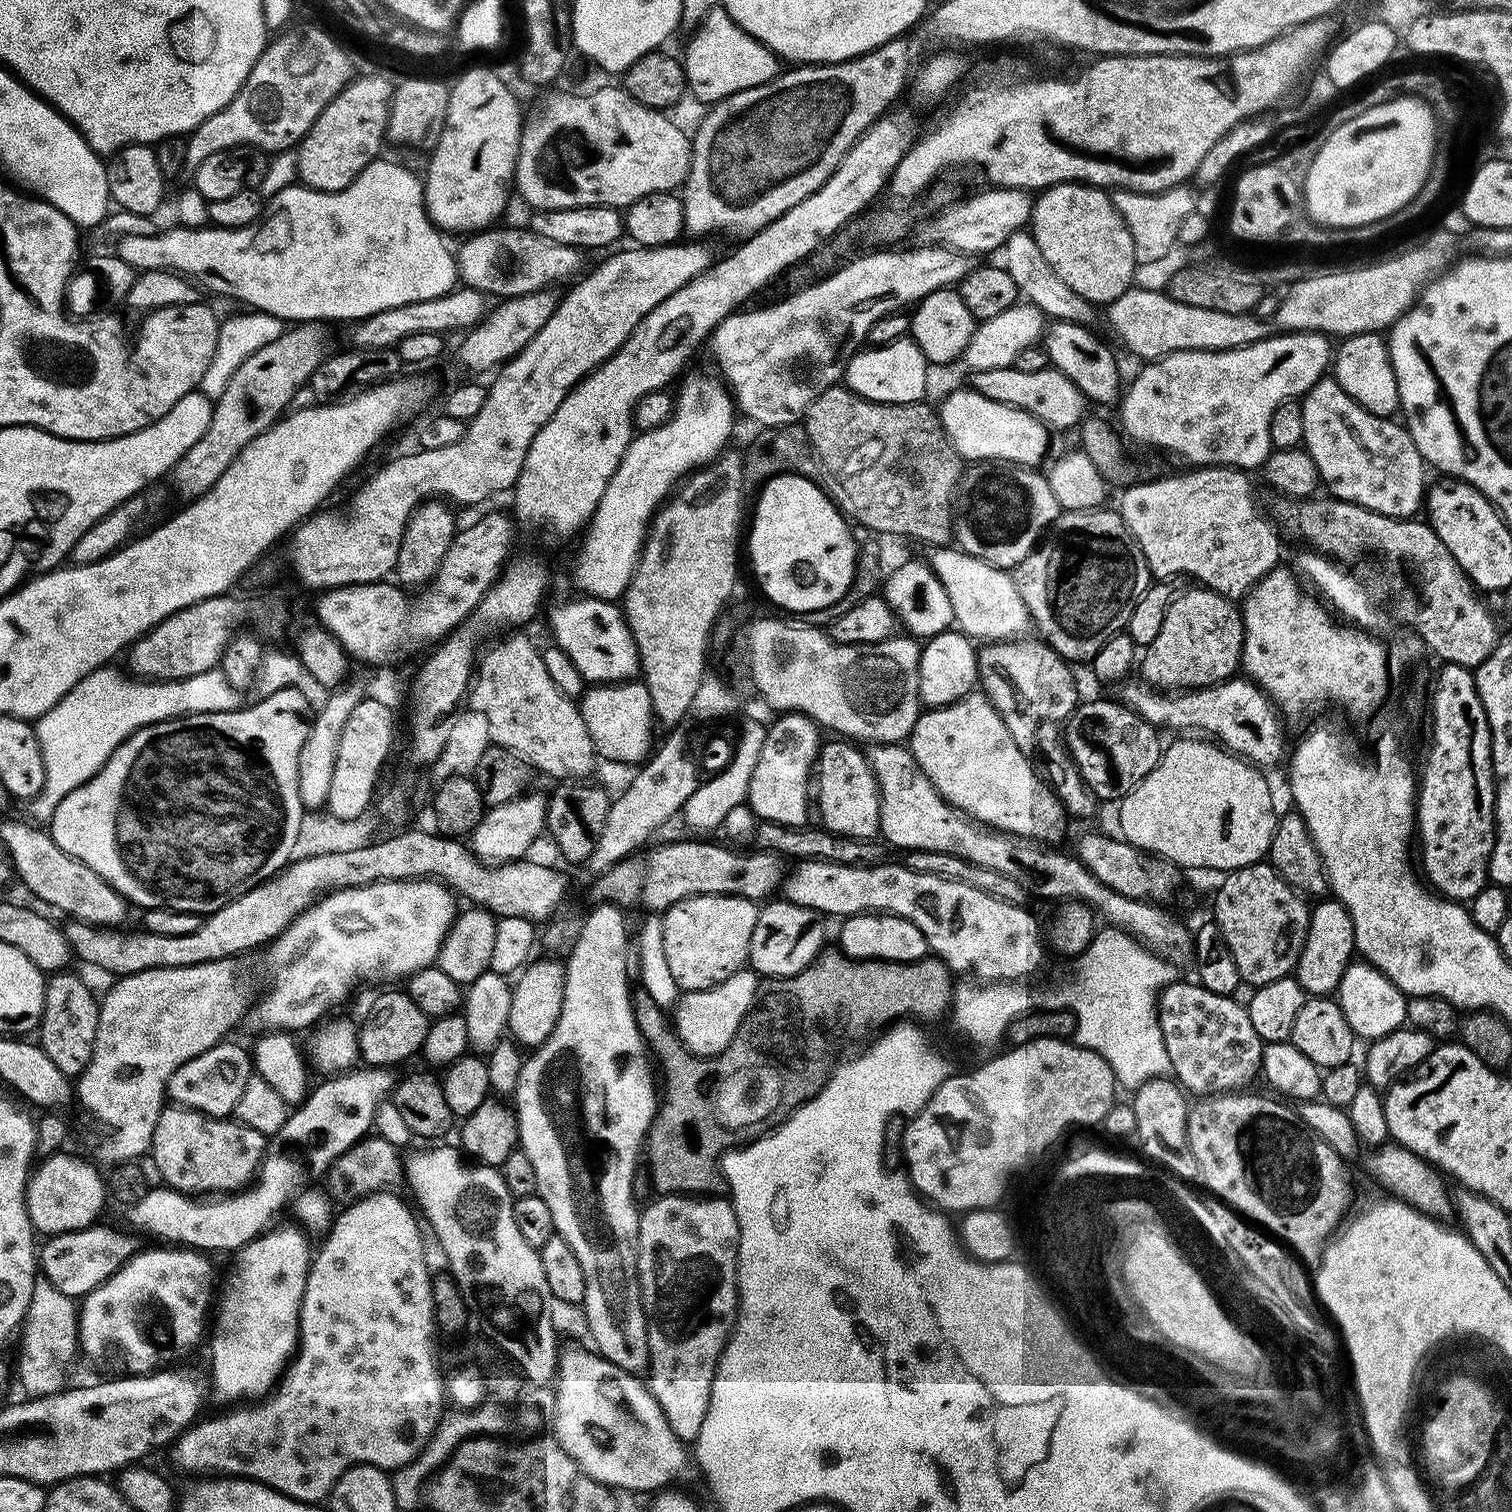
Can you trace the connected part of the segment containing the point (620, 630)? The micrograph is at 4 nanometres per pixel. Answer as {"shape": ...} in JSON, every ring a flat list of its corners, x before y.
{"shape":[[576,598,580,600,568,600,560,604,552,612,548,624,552,627,552,636,555,647,560,648,578,666,578,674,589,685,618,684,632,682,640,676,640,655,638,646,634,642,634,634,630,630,627,620,619,603,611,600,593,600,591,598]]}

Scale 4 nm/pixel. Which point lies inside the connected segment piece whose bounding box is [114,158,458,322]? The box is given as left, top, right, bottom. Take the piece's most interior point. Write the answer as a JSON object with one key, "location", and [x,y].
{"location":[347,255]}

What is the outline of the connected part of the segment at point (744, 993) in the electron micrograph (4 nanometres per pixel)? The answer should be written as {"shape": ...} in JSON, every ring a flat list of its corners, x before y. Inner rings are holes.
{"shape":[[741,970,730,974,720,984,701,992,686,992,677,999,674,1005,674,1031,681,1043,694,1056,711,1058,726,1050,729,1042,736,1037,738,1026,745,1016,753,1011,756,1000,757,973,751,970]]}

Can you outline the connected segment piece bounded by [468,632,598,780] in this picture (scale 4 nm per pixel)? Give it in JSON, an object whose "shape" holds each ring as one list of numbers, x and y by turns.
{"shape":[[509,633,510,636,481,653,469,687,469,709,484,712,488,719,491,743,516,753,518,758,528,762,535,771,546,772,554,780,587,779,595,764,598,764,598,757,580,707,571,697,562,694,550,678,539,647,536,648,528,637,514,633]]}

